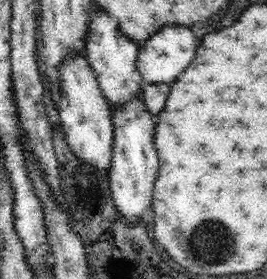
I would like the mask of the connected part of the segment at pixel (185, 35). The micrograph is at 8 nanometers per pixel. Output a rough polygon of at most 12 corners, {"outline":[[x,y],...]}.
{"outline":[[168,23],[139,49],[143,83],[174,83],[196,39]]}

